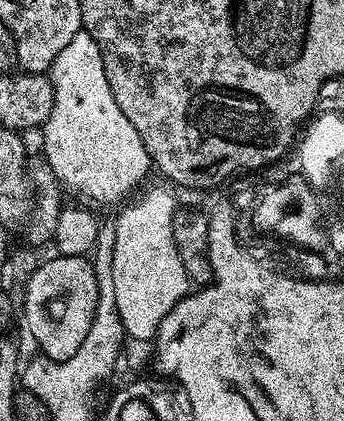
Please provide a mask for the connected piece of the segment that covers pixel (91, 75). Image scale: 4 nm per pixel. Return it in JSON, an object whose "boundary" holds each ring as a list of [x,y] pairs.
{"boundary":[[[79,31],[53,61],[49,78],[55,96],[53,109],[41,128],[43,155],[50,174],[60,184],[68,183],[79,195],[95,203],[115,203],[152,170],[153,164],[137,129],[121,113],[105,77],[105,61],[97,41],[88,31]]]}

